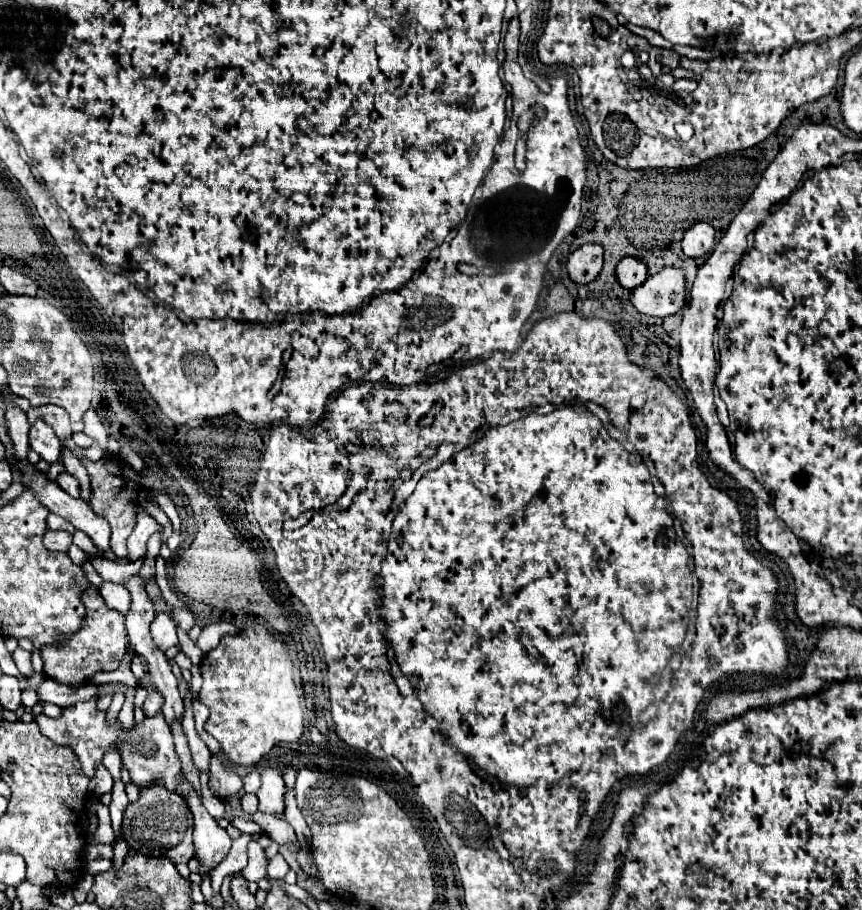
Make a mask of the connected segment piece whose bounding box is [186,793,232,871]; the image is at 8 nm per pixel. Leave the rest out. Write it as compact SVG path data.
M190 793L186 797L192 815L194 815L194 847L196 847L196 857L202 861L206 869L216 869L218 863L228 855L232 847L232 839L218 825L218 821L202 807L200 799L196 793Z

